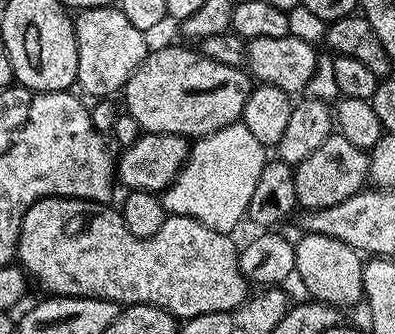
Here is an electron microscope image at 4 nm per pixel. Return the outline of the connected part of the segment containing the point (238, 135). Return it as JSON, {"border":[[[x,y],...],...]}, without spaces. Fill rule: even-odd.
{"border":[[[241,123],[230,125],[216,133],[210,133],[208,137],[198,138],[190,146],[187,161],[183,164],[179,176],[171,186],[163,190],[161,194],[163,206],[166,207],[168,214],[177,217],[192,217],[205,227],[215,229],[218,233],[230,234],[231,229],[238,227],[239,220],[247,217],[249,199],[253,199],[253,190],[257,188],[257,178],[269,160],[267,153],[268,150],[264,145],[257,143],[257,138],[249,132],[249,127]]]}

